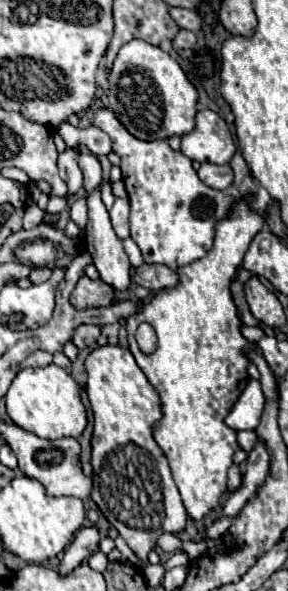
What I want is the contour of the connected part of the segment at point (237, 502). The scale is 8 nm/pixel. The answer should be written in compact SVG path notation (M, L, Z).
M263 442L255 444L255 448L249 452L247 462L249 464L243 474L243 484L239 486L237 492L233 492L233 496L227 498L227 502L221 510L223 516L237 514L241 510L241 506L245 506L245 502L249 502L249 498L253 498L253 494L257 494L257 486L261 486L261 482L265 482L265 478L269 476L269 454L267 454Z

